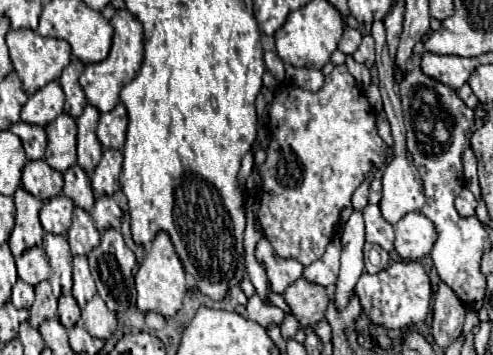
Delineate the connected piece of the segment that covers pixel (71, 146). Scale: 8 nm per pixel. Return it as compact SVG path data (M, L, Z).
M69 114L57 116L45 126L47 130L47 150L45 162L55 170L67 170L77 162L77 124Z

